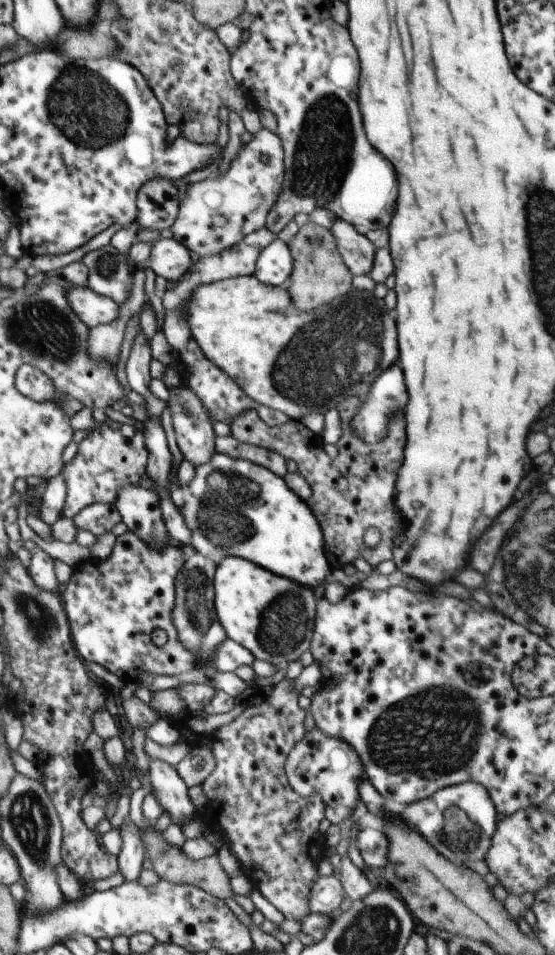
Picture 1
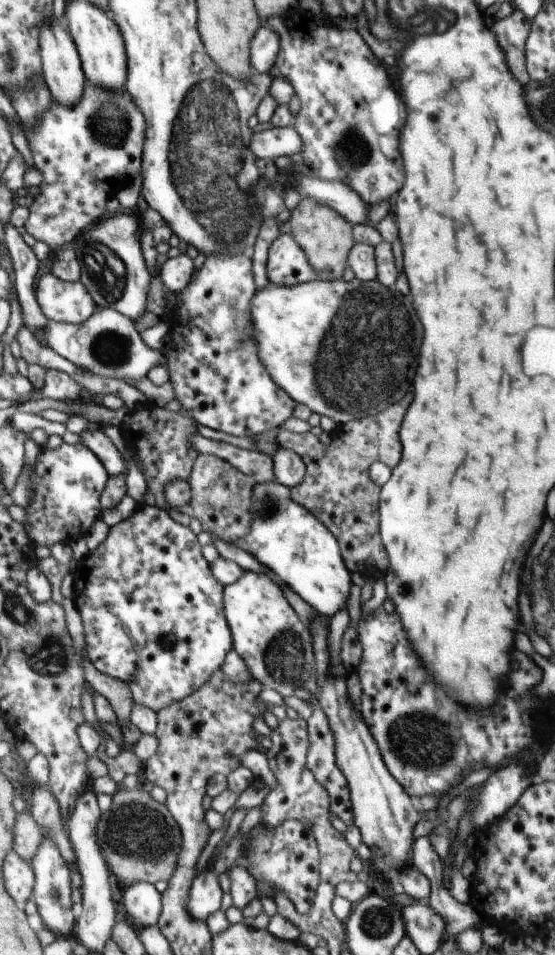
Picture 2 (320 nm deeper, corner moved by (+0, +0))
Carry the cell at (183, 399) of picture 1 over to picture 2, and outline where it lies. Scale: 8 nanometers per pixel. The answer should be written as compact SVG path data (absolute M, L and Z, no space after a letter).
M200 453L195 460L193 469L187 480L191 496L189 498L189 513L202 525L202 530L210 534L212 539L218 539L225 543L242 546L242 541L247 538L253 515L252 489L256 480L234 468L228 461L214 455Z

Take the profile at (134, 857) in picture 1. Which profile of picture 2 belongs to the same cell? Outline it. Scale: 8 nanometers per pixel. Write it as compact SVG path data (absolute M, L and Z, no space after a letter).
M146 881L131 883L122 896L126 909L125 922L131 927L152 927L159 921L162 908L161 893Z

